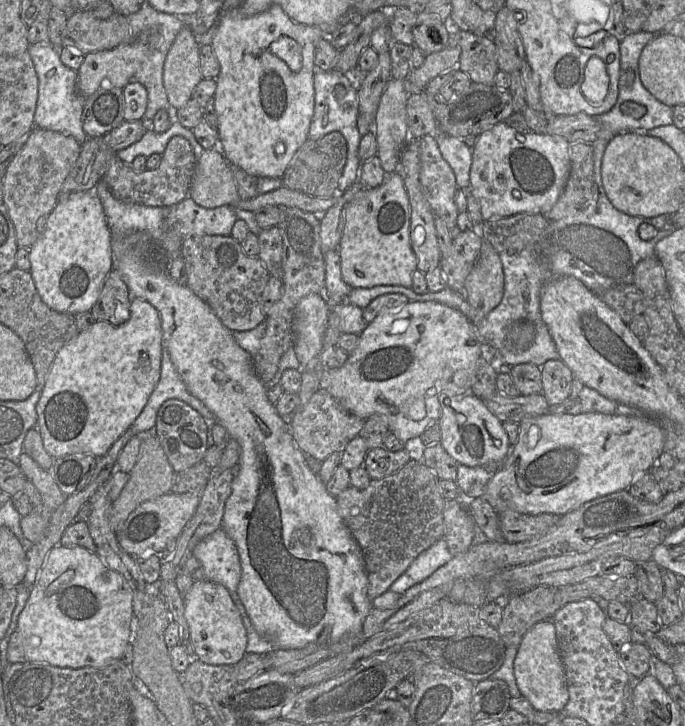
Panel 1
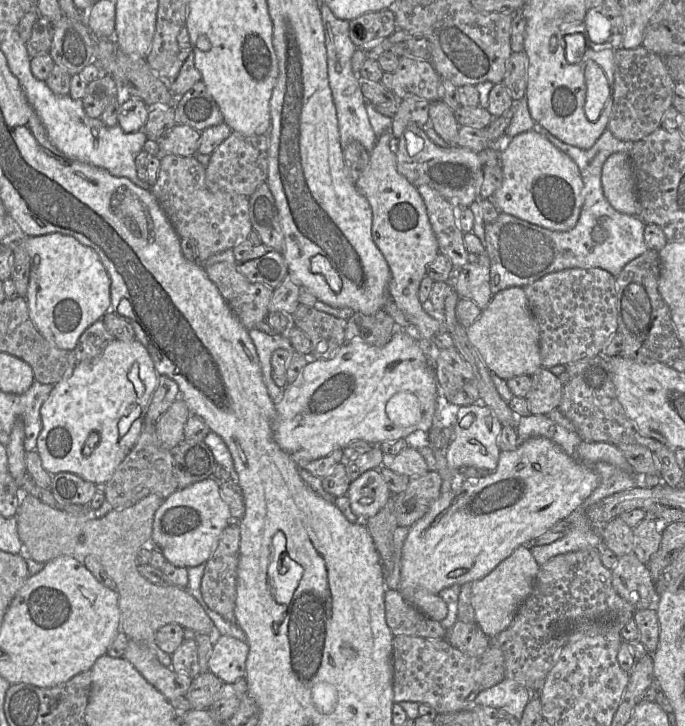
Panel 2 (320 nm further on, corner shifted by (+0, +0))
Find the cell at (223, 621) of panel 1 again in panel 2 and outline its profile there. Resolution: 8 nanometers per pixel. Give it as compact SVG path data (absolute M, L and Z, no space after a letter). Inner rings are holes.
M226 635L215 636L209 671L225 684L234 683L246 675L248 653L247 642Z

